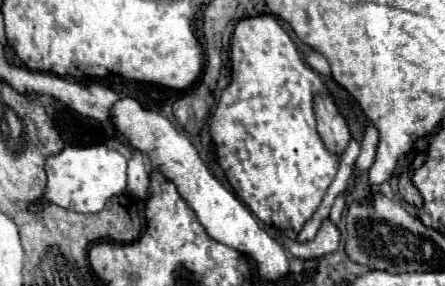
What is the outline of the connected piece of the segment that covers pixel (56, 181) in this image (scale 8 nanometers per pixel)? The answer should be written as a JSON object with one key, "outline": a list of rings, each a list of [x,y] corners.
{"outline":[[[106,145],[94,147],[66,147],[58,155],[46,159],[46,191],[42,199],[30,203],[30,211],[42,211],[44,203],[60,205],[76,213],[98,213],[106,201],[114,195],[122,195],[126,189],[126,157]]]}

